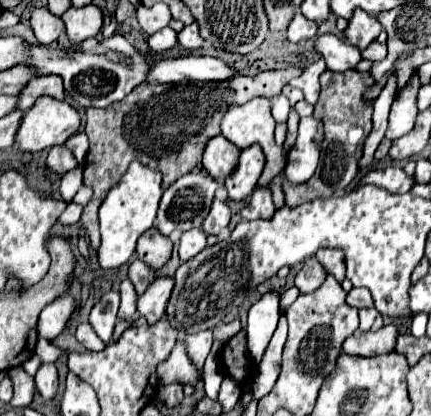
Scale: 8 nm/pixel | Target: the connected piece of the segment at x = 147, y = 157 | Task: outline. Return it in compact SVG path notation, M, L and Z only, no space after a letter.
M288 67L282 71L264 71L254 77L234 77L226 83L156 83L146 81L132 89L122 101L96 109L86 109L86 135L90 141L90 151L84 163L84 185L88 185L94 195L84 207L82 223L88 229L88 239L94 249L100 247L98 233L98 207L102 205L106 193L120 181L126 173L130 161L140 161L152 169L162 171L162 187L168 189L178 177L190 173L202 159L202 151L208 139L220 133L220 119L224 107L230 103L246 103L254 97L278 97L282 87L290 79L298 77L302 69Z

